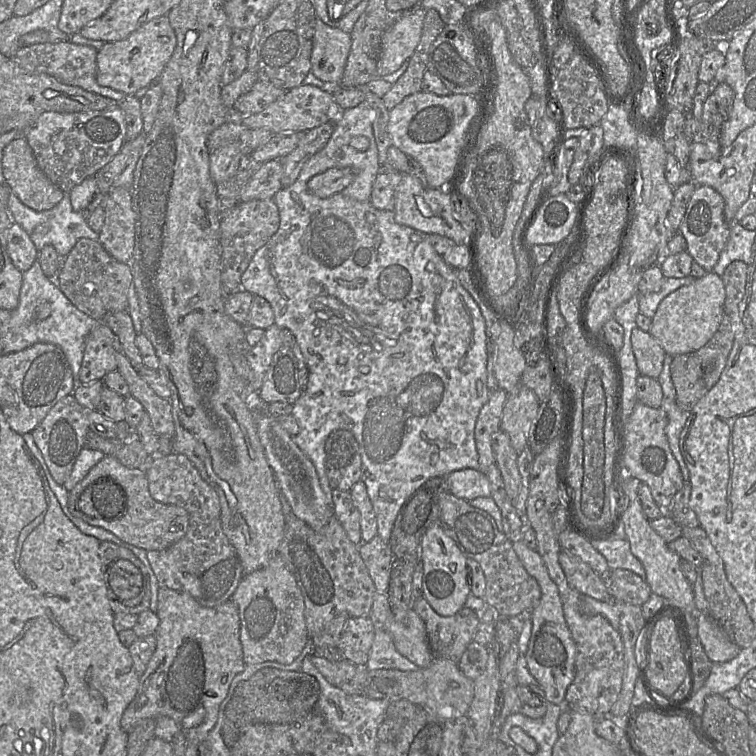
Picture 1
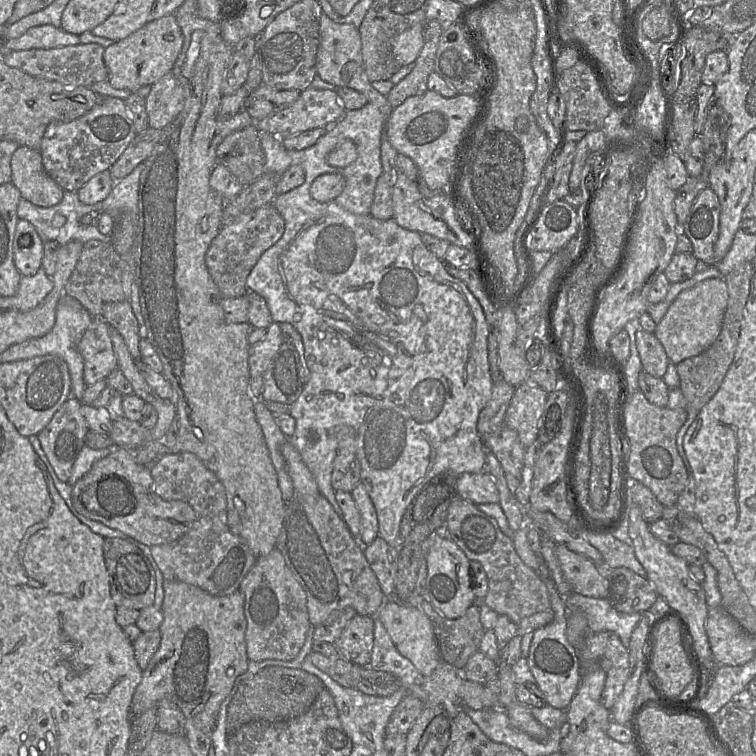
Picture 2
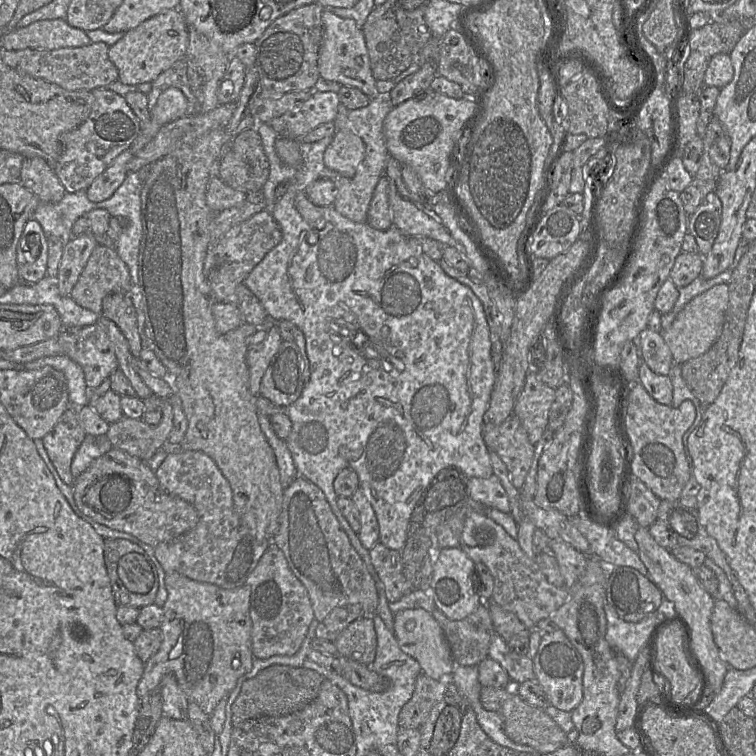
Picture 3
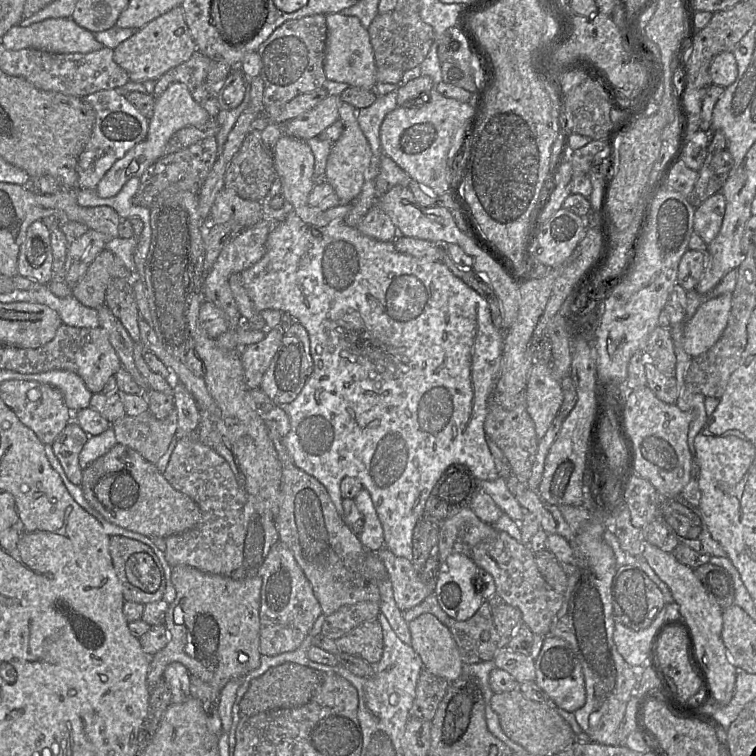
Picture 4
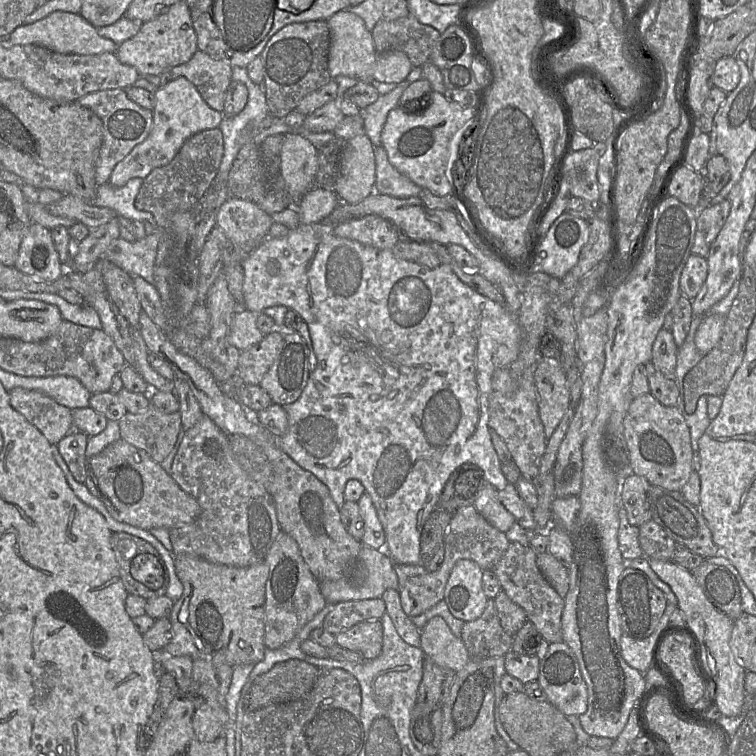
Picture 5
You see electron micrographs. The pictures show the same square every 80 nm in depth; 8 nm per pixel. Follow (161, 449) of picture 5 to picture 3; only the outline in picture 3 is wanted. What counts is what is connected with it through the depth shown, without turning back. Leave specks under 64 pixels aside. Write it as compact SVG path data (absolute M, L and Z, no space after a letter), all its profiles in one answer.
M166 399L163 401L162 418L157 425L148 425L141 418L124 416L110 425L106 436L114 448L148 461L168 443L172 427L173 407Z

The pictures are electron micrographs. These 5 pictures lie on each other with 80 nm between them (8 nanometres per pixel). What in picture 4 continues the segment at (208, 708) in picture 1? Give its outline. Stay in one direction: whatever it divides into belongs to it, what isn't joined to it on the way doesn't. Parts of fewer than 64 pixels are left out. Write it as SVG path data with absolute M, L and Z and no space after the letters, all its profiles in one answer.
M177 565L172 567L171 582L175 587L176 597L169 604L164 622L168 630L168 642L154 656L149 656L147 684L150 688L162 680L165 668L172 662L183 664L191 678L198 678L218 690L222 690L232 679L243 679L260 665L259 608L262 578L259 575L235 580L202 572L191 566Z

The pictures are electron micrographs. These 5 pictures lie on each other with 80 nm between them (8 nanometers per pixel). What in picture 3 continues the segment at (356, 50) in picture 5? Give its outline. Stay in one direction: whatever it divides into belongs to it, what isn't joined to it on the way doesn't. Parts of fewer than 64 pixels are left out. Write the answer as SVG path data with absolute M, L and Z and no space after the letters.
M324 9L322 13L323 39L319 50L318 68L320 77L324 80L335 81L342 86L358 88L371 100L381 96L376 88L370 57L366 46L362 27L355 20L341 18L332 11Z

